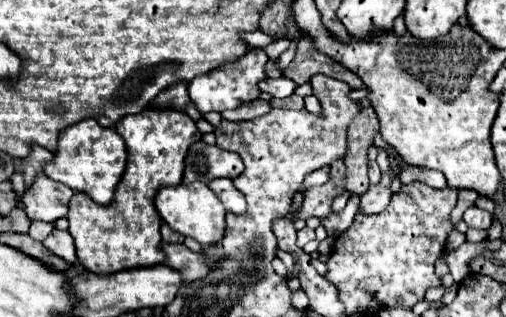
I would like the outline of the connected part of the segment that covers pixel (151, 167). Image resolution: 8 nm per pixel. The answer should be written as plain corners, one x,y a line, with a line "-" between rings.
143,110
141,114
131,114
121,118
117,122
117,132
127,142
127,170
115,190
113,202
109,206
97,206
93,200
85,194
75,194
69,202
68,231
75,238
77,248
77,260
79,264
93,272
93,274
115,274
129,268
141,268
141,266
155,266
165,260
165,252
159,252
161,246
161,216
155,210
155,194
159,186
177,186
183,178
183,160
189,150
189,146
197,140
201,140
201,132
197,130
195,122
185,114
177,110

